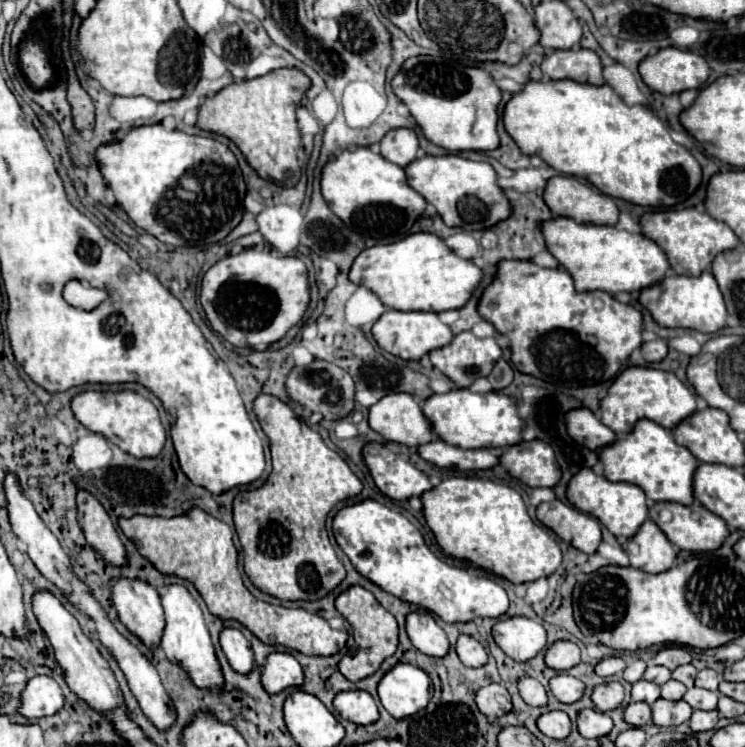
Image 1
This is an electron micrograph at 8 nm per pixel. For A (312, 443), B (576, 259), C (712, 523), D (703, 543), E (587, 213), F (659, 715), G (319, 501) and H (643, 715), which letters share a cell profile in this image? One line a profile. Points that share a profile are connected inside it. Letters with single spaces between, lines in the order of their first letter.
A G
B
C D
E
F
H

